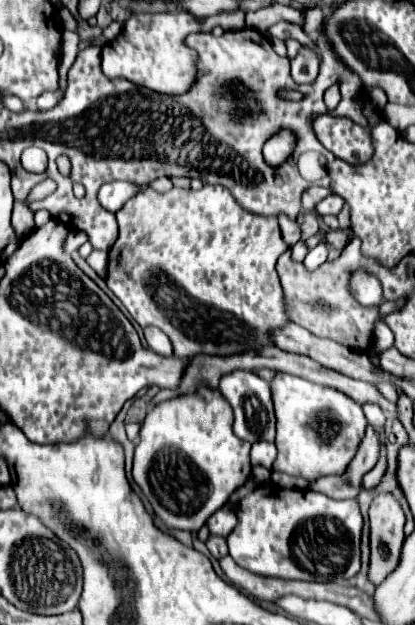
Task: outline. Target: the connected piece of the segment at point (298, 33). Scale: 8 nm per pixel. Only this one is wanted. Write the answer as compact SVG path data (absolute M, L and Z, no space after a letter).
M286 21L276 23L276 25L268 27L266 33L268 33L272 39L284 39L284 41L286 41L286 39L298 39L301 45L306 45L314 50L317 49L316 42L308 39L308 35L306 35L298 25L294 25L294 23L286 23Z

